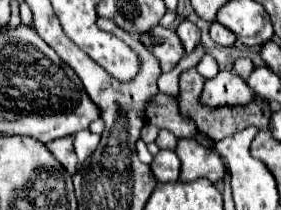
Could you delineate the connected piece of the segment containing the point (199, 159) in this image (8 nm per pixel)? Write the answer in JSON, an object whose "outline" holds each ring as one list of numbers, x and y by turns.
{"outline":[[181,139,177,141,175,153,181,159,181,181,195,181,205,177,213,183,223,179,225,167,219,155,213,149,203,147,195,139]]}

